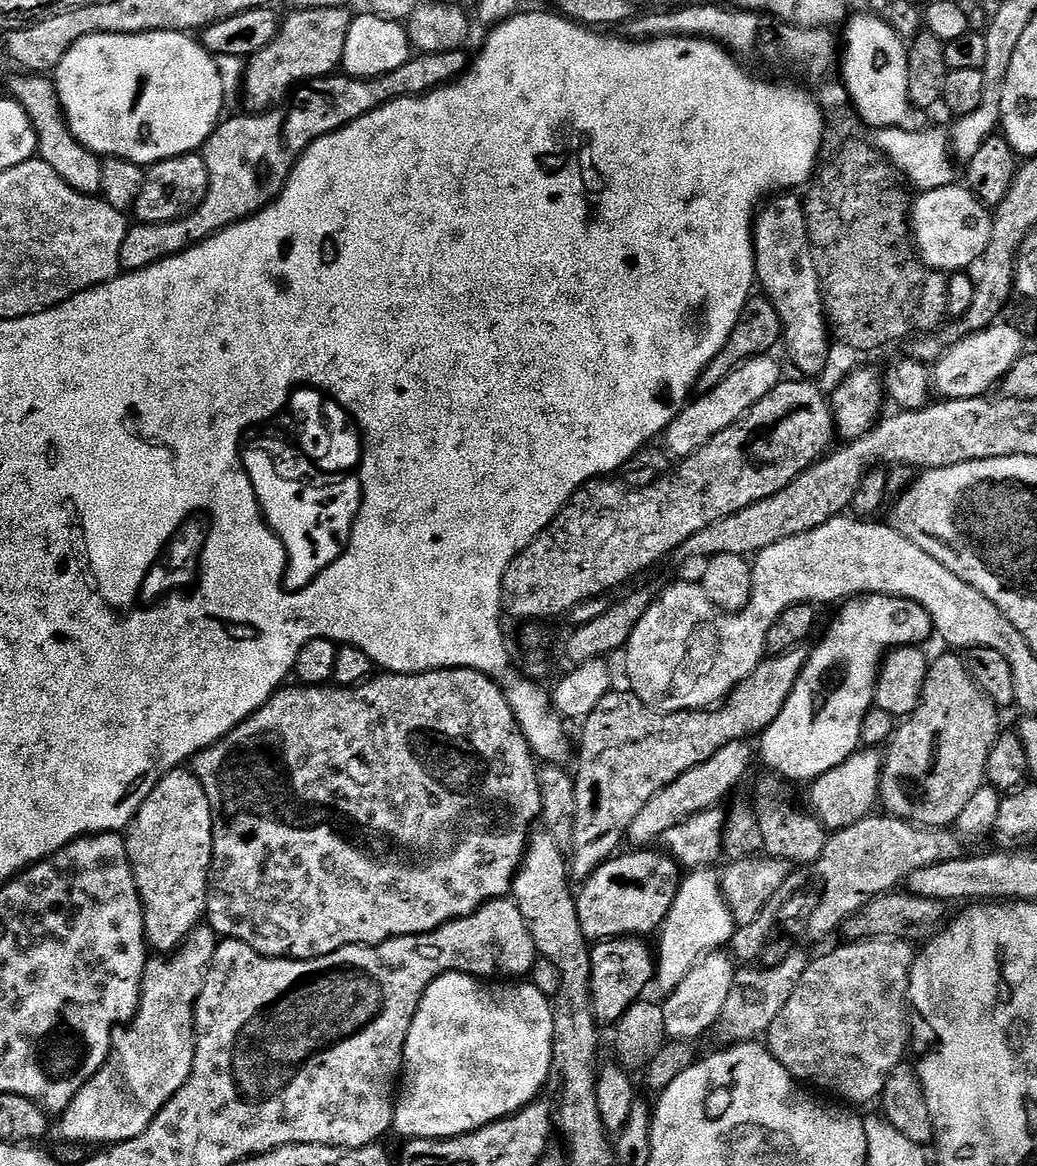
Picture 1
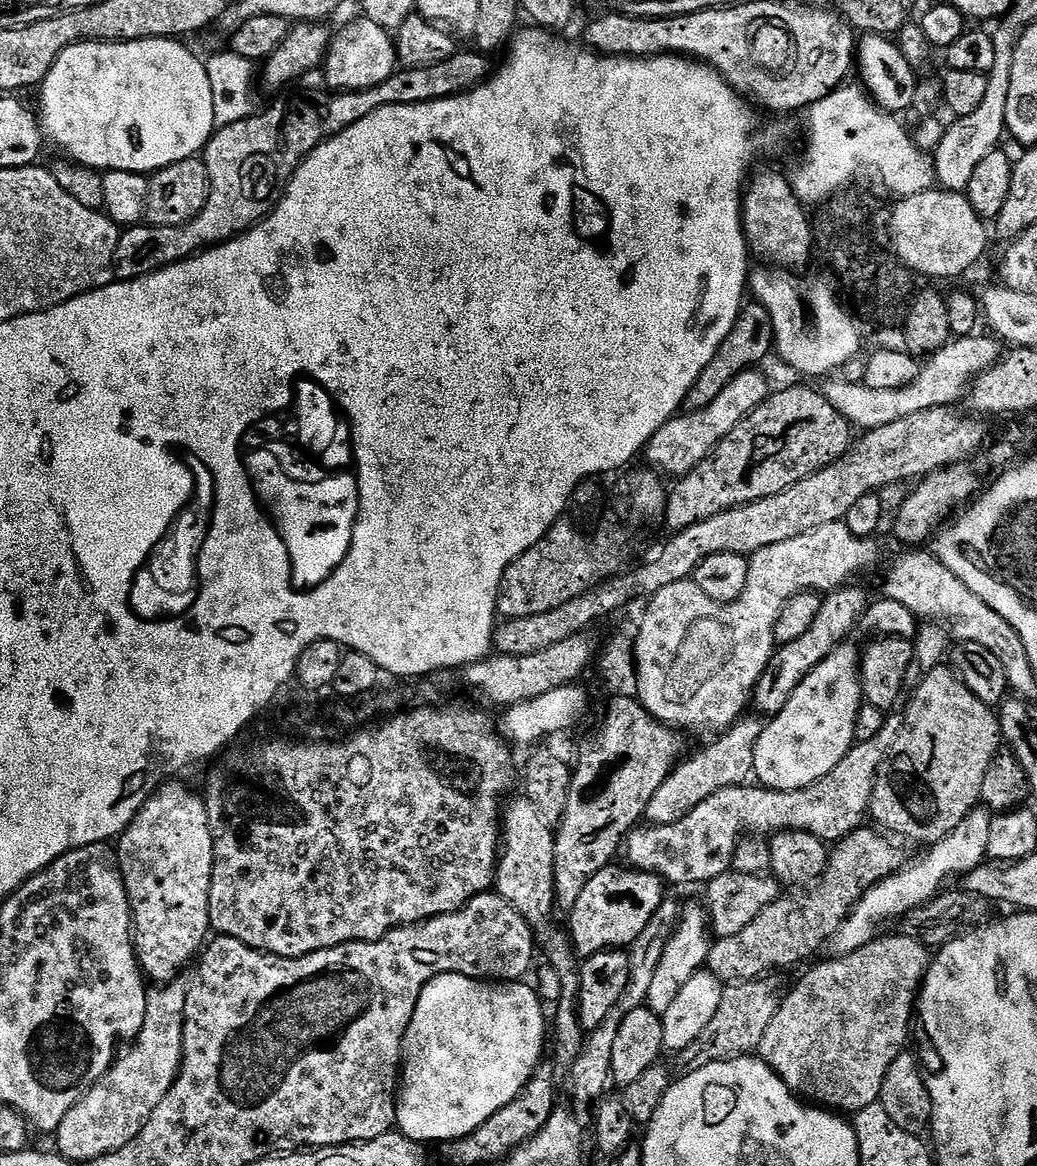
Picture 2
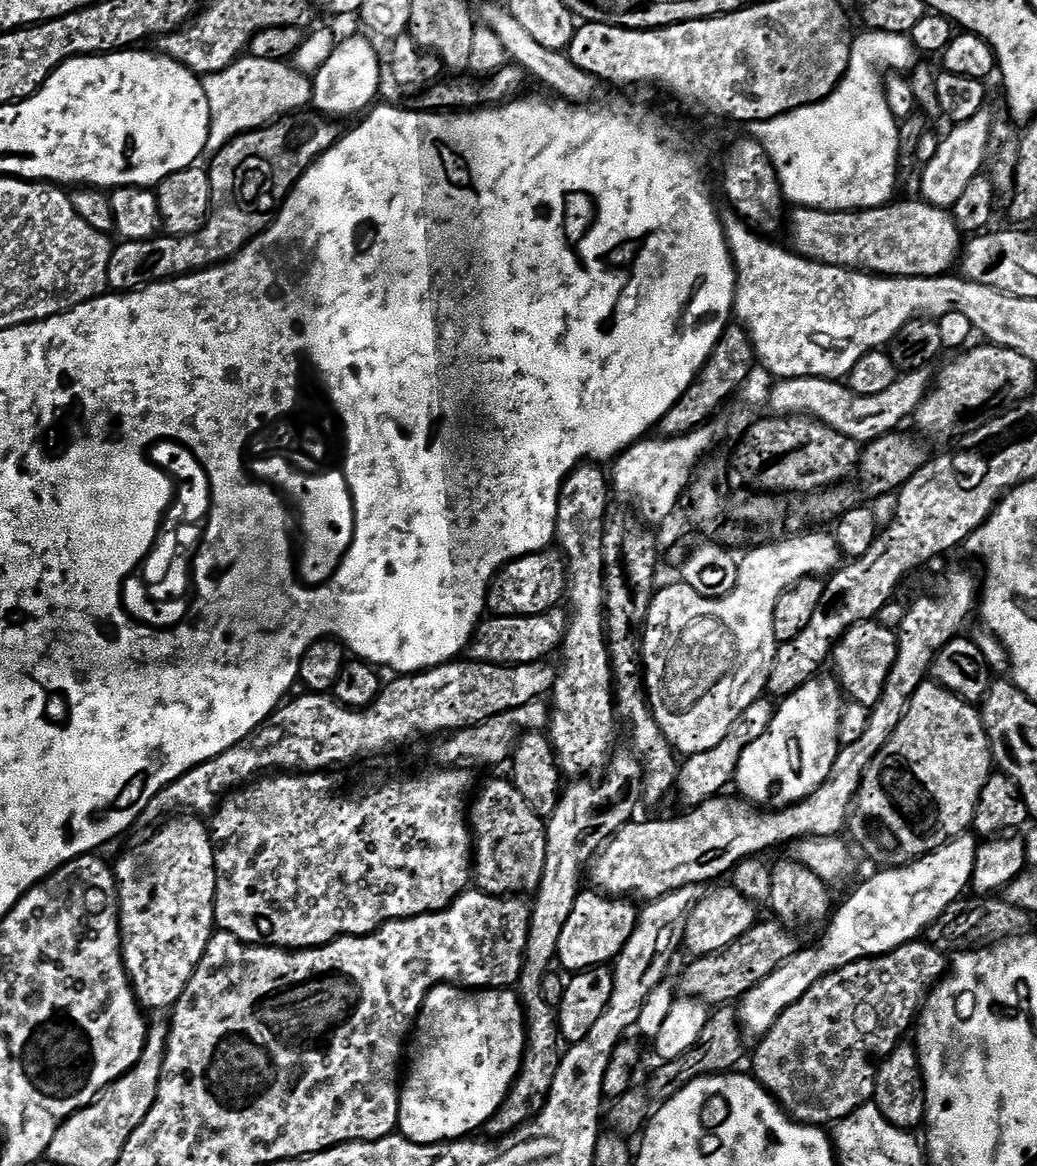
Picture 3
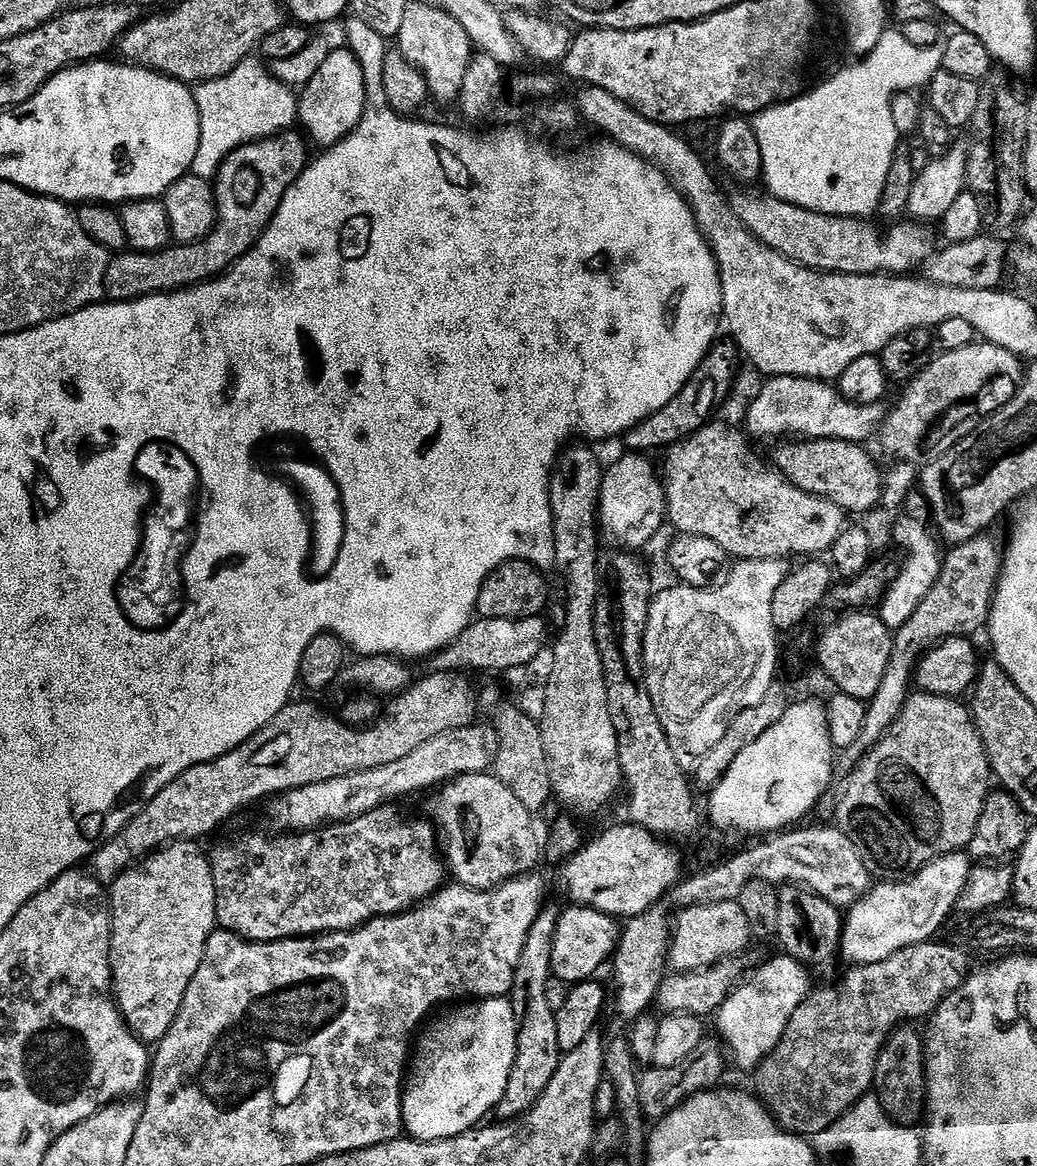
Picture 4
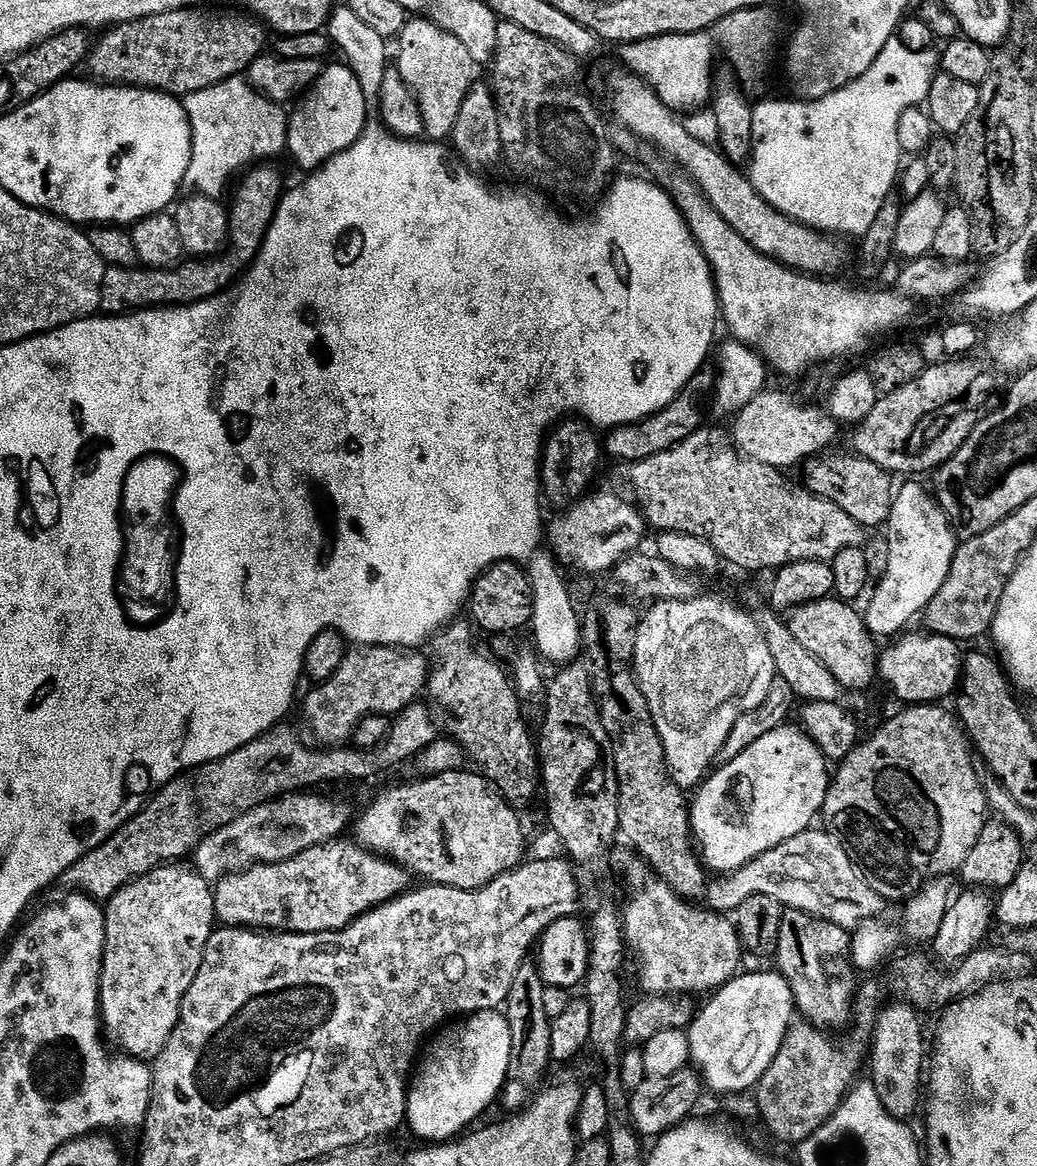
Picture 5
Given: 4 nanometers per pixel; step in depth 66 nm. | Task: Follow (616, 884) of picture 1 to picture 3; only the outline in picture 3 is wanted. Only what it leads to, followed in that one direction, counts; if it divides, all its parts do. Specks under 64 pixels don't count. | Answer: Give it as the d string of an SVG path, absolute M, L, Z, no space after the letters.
M599 890L591 891L581 891L566 926L562 926L562 938L558 938L556 959L559 967L568 974L611 965L622 946L630 942L630 934L634 934L637 905L628 898L613 898Z

